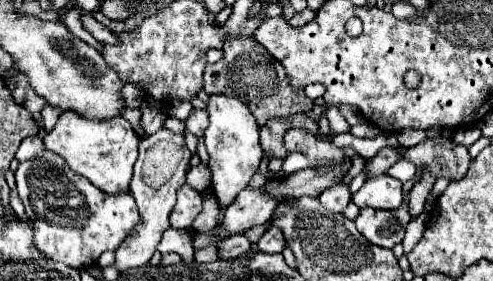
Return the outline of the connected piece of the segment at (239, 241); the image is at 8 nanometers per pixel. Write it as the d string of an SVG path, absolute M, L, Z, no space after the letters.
M231 236L231 238L223 240L223 242L219 242L219 246L217 246L219 260L223 260L223 258L233 260L237 256L247 254L249 248L251 248L251 244L249 244L249 240L245 236Z

